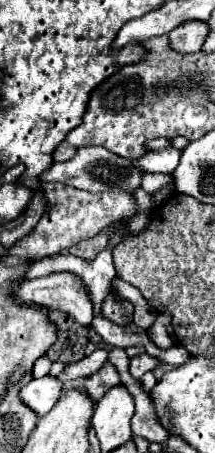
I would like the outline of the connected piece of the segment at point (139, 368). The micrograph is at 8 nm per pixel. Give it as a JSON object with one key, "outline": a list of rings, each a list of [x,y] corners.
{"outline":[[[141,353],[141,355],[137,355],[137,357],[131,359],[129,371],[131,371],[131,375],[133,375],[135,379],[141,379],[143,373],[157,369],[159,363],[161,363],[161,361],[159,361],[157,357],[153,357],[153,355],[149,355],[149,353]]]}

